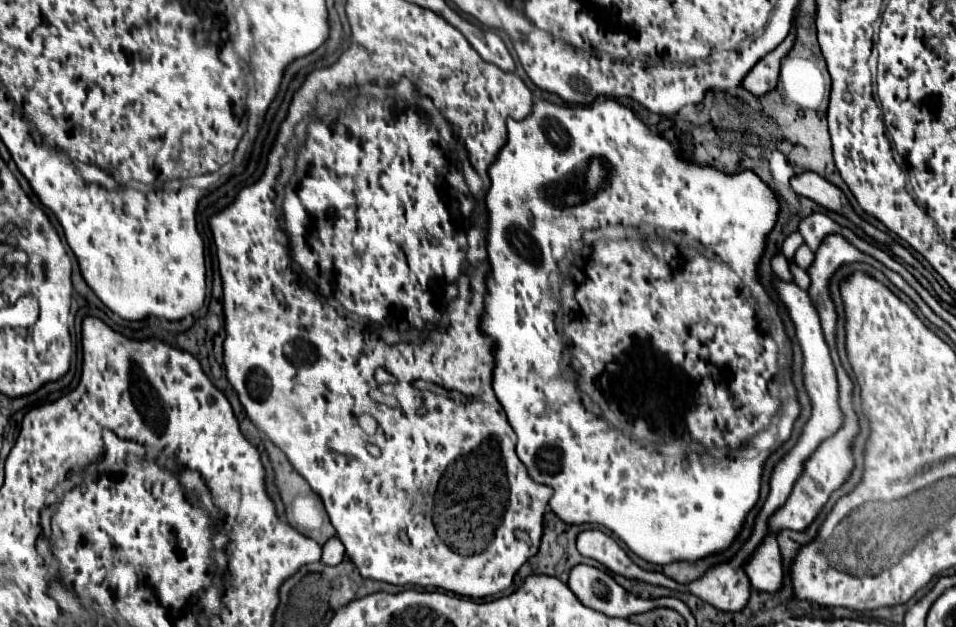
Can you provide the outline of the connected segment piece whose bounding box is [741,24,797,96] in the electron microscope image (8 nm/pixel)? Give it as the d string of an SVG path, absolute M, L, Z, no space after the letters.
M795 24L787 36L787 40L783 40L773 52L769 52L765 58L761 58L753 70L743 78L741 86L755 94L755 96L763 96L771 90L777 88L777 78L779 78L779 66L781 66L781 60L789 54L789 50L793 48L795 44L795 38L797 38L797 30L795 30Z

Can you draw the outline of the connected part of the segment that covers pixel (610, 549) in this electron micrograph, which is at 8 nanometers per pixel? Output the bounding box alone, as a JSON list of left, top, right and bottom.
[577,530,679,588]

